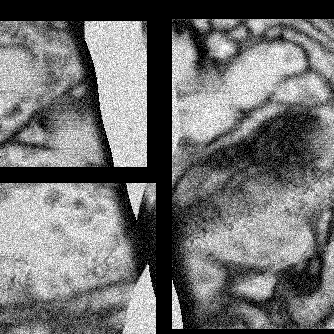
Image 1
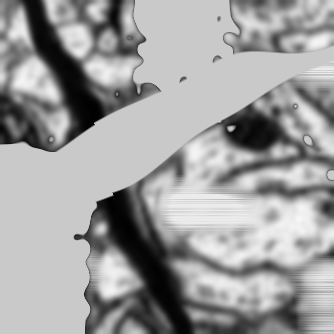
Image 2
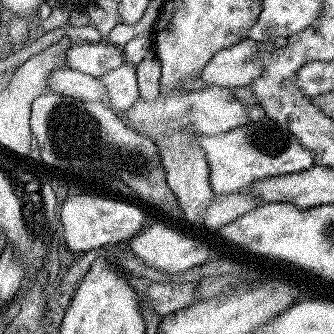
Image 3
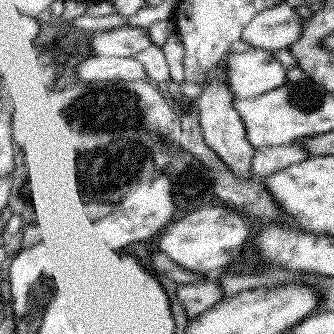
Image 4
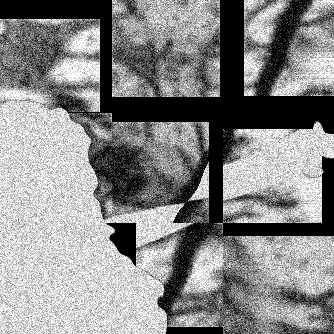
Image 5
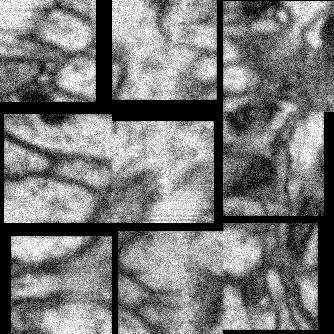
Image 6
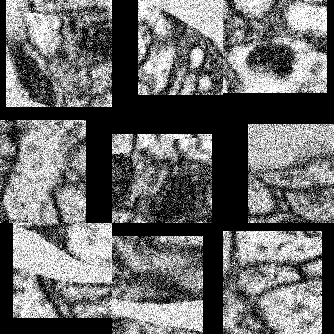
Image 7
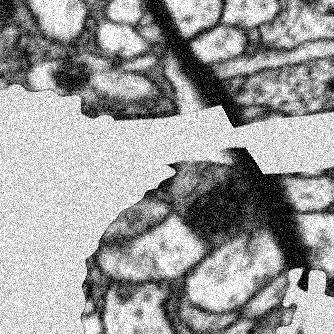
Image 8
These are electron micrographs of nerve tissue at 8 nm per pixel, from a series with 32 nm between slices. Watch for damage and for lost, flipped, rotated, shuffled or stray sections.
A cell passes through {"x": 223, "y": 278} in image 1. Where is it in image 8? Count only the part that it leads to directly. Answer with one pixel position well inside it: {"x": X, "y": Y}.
{"x": 232, "y": 276}

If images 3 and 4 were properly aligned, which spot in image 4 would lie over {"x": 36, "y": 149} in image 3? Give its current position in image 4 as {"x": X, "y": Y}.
{"x": 19, "y": 153}

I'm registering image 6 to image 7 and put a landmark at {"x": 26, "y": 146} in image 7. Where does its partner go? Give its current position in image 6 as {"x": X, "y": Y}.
{"x": 147, "y": 19}

